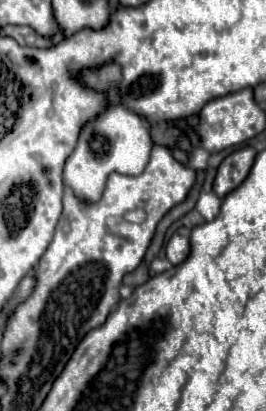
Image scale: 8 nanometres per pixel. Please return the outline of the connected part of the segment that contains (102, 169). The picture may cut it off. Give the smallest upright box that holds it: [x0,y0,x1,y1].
[64,61,154,201]

